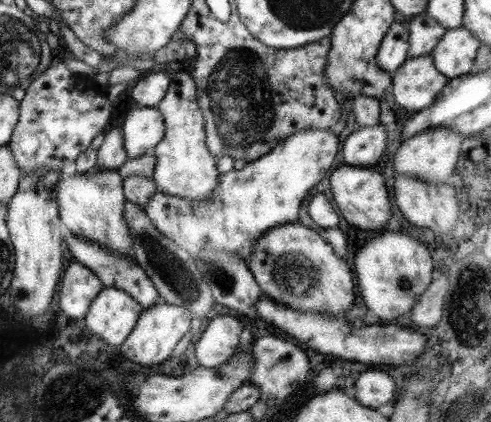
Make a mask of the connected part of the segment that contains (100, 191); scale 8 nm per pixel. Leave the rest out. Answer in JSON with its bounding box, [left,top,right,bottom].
[55,170,132,258]

